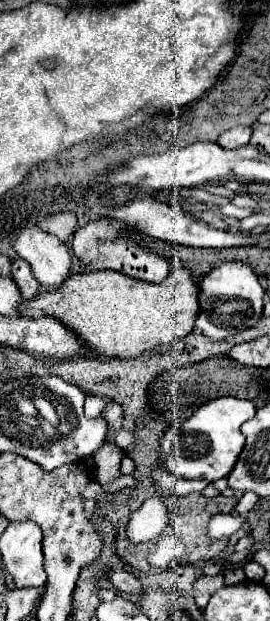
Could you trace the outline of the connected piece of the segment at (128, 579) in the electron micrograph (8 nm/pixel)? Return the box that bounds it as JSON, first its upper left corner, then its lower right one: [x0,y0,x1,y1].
[110,568,142,596]

